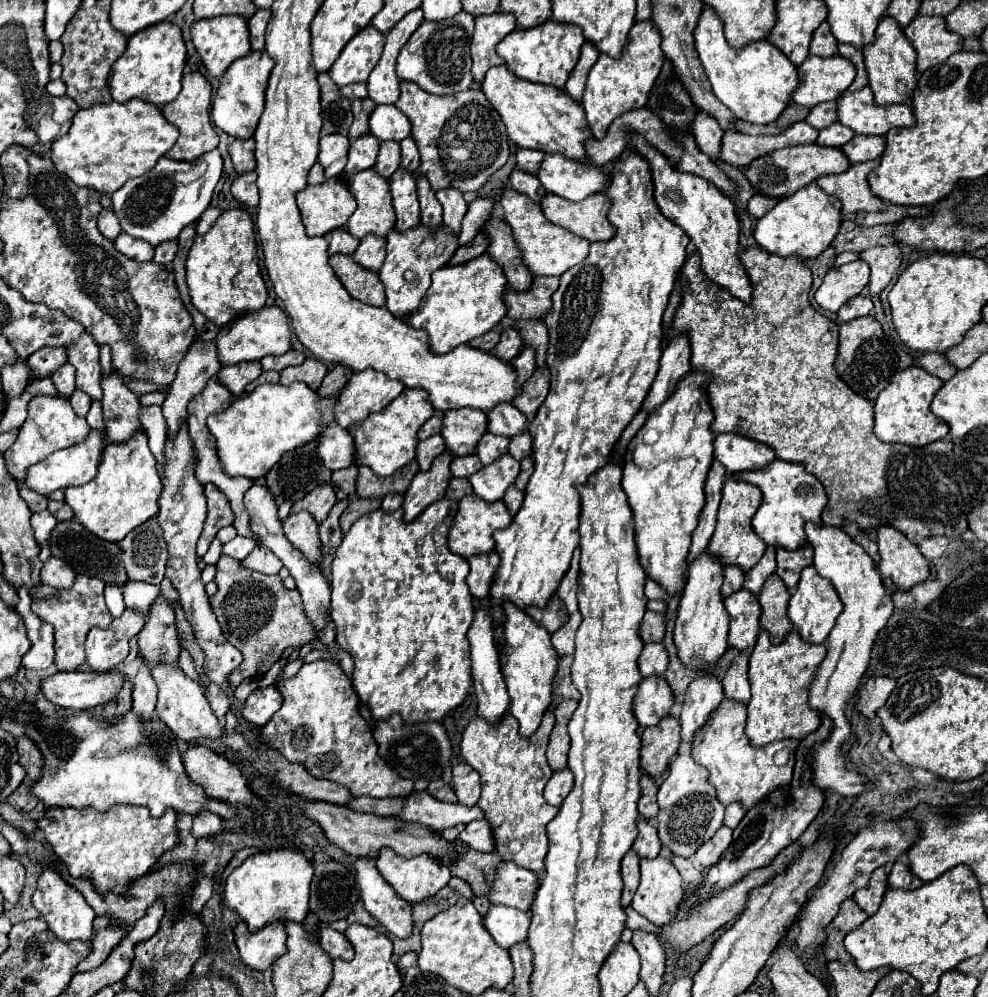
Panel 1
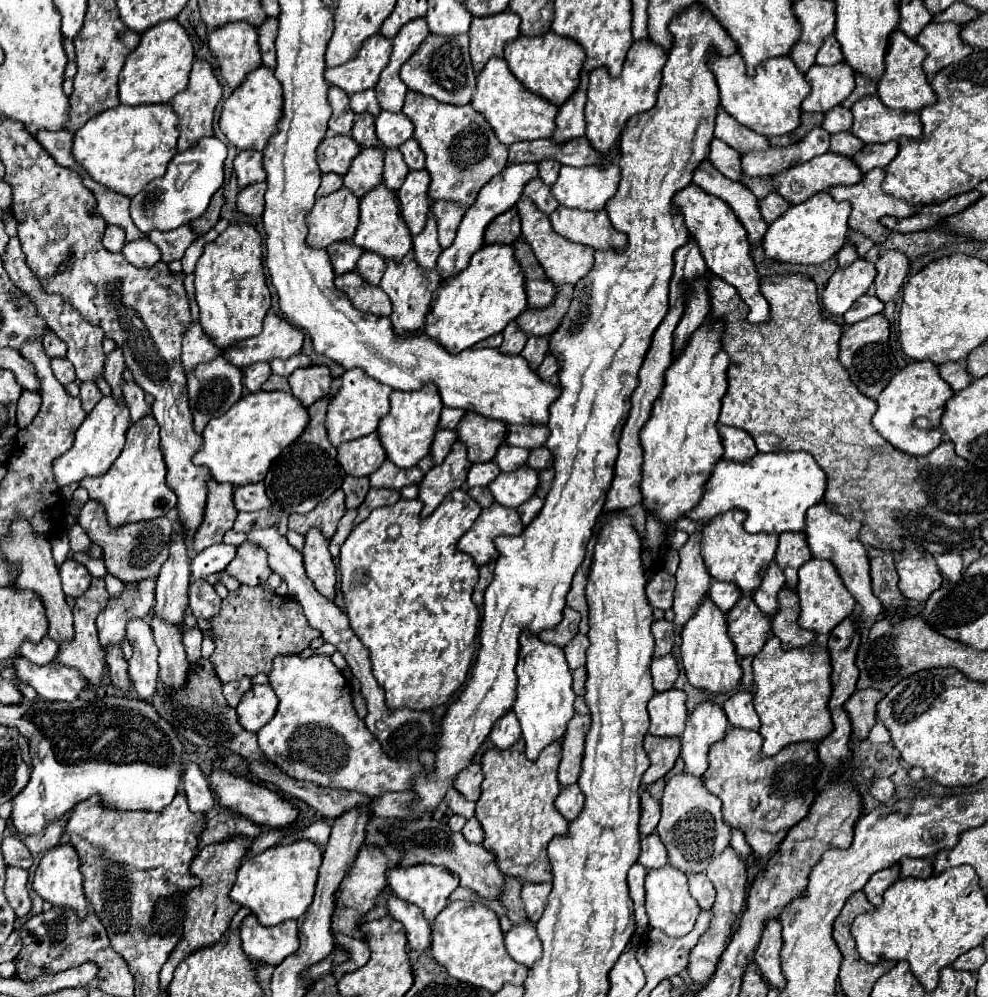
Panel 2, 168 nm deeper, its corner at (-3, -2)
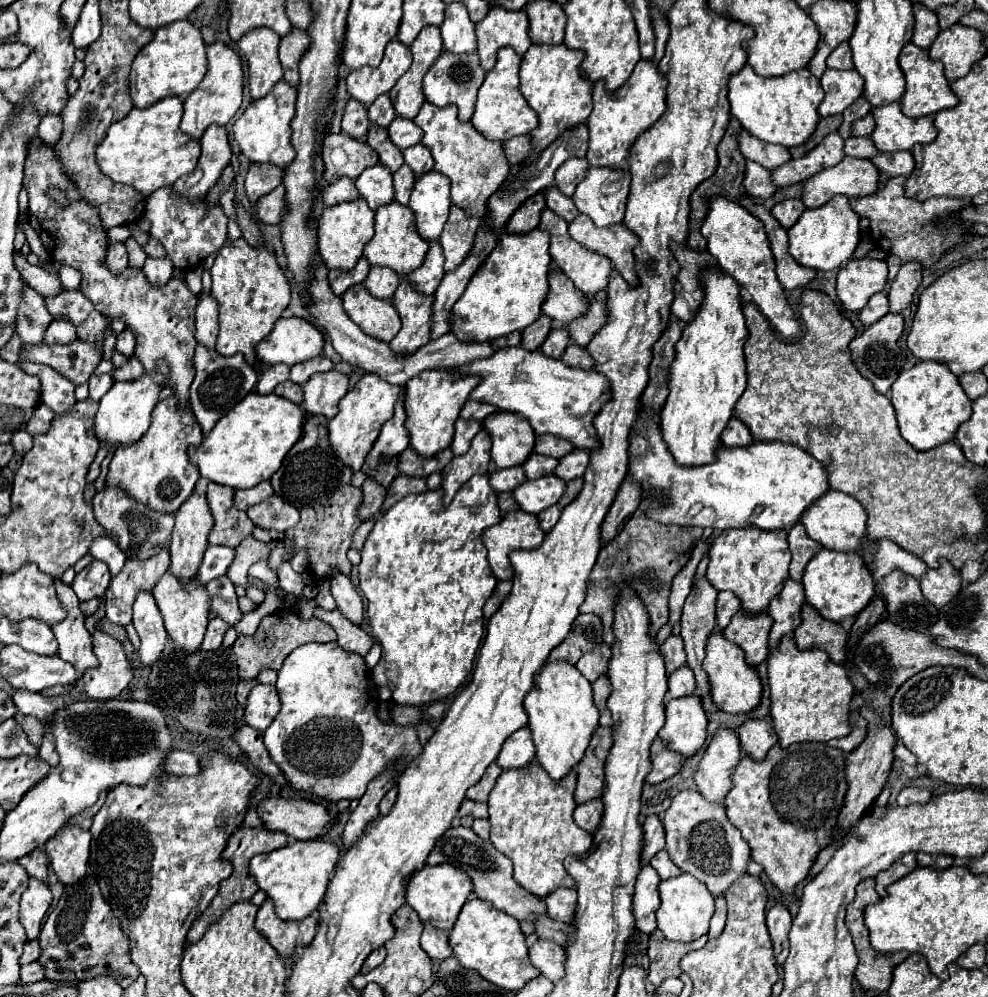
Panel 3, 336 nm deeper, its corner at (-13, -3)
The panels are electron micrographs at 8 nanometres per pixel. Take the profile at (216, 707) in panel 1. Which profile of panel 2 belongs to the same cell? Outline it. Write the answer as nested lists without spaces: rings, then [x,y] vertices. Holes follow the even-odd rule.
[[[246,676],[246,678],[240,678],[240,680],[234,680],[234,682],[226,682],[224,684],[224,696],[226,696],[226,702],[230,708],[236,708],[242,694],[252,686],[252,680]]]

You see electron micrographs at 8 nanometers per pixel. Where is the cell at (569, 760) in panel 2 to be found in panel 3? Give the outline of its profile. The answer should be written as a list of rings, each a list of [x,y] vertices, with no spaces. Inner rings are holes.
[[[596,727],[590,745],[578,763],[578,783],[576,783],[576,803],[590,801],[594,797],[602,795],[604,789],[604,761],[608,755],[608,749],[612,745],[612,729],[610,727]]]

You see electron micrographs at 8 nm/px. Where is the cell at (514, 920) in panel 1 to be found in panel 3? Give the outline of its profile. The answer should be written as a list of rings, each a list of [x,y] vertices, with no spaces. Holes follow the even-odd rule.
[[[538,939],[530,949],[530,963],[550,981],[558,981],[564,975],[564,949],[562,945],[546,939]]]

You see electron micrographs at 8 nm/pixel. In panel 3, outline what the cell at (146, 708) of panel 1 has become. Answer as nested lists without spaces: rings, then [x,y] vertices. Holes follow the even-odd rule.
[[[138,593],[134,603],[132,623],[140,637],[138,655],[140,655],[142,667],[152,667],[160,659],[160,653],[164,651],[168,635],[166,635],[160,611],[150,593]]]

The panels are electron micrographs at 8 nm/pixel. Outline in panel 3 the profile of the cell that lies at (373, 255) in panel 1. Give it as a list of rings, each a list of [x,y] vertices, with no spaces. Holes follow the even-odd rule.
[[[374,265],[374,267],[370,267],[370,273],[368,273],[364,285],[374,297],[390,299],[398,287],[398,281],[400,279],[398,279],[398,273],[394,269]]]

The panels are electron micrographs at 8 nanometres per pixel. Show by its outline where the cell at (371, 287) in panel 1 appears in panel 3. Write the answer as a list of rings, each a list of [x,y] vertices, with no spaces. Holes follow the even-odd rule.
[[[354,285],[344,293],[344,311],[366,333],[380,341],[390,341],[400,331],[400,317],[392,301],[372,297],[364,285]]]

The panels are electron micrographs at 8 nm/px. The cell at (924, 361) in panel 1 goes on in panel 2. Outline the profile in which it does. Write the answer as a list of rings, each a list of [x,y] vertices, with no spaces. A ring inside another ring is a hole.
[[[946,362],[938,370],[940,370],[940,376],[952,386],[954,392],[964,390],[972,382],[972,376],[968,374],[968,370],[962,362]]]

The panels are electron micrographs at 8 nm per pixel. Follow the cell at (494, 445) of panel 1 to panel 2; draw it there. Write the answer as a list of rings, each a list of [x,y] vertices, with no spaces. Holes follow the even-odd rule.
[[[500,446],[494,462],[502,468],[502,472],[514,472],[522,466],[526,466],[526,460],[528,460],[528,454],[530,450],[524,450],[524,448],[514,448],[514,446]]]

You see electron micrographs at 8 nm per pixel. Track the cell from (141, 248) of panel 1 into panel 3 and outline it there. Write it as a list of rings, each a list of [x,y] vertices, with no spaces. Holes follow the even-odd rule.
[[[148,257],[144,267],[142,267],[144,275],[148,277],[148,281],[156,287],[168,283],[168,279],[172,277],[172,271],[174,271],[174,265],[172,261],[168,261],[168,257],[158,257],[158,259],[152,259]]]

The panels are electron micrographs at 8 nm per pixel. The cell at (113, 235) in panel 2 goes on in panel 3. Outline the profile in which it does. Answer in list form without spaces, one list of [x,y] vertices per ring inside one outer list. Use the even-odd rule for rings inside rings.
[[[114,241],[108,245],[108,255],[106,255],[106,265],[112,273],[120,273],[128,265],[128,251],[124,241]]]

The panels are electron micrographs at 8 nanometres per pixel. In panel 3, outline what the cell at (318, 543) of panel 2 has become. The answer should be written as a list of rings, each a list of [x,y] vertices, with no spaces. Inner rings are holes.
[[[342,573],[332,575],[330,577],[330,593],[336,601],[338,611],[346,619],[350,619],[354,625],[360,625],[362,619],[364,619],[364,605],[362,605],[362,599],[360,599],[358,591],[354,589],[350,577],[342,575]]]

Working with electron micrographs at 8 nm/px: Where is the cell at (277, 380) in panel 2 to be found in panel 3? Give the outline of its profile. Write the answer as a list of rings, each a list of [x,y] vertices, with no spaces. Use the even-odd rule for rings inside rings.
[[[284,381],[284,383],[276,385],[274,393],[280,395],[280,397],[290,399],[290,401],[294,401],[294,403],[302,403],[302,387],[296,385],[294,381]]]

